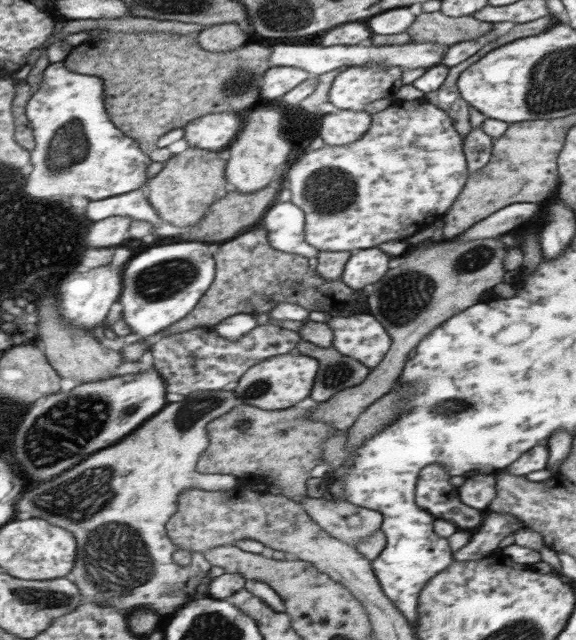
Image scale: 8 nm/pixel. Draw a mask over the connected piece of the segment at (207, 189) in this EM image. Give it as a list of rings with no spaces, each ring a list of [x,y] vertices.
[[[187,147],[182,152],[170,156],[164,167],[156,175],[146,181],[148,195],[146,200],[154,207],[160,219],[186,227],[194,225],[216,199],[224,197],[226,181],[224,181],[224,159],[218,157],[216,151]]]

